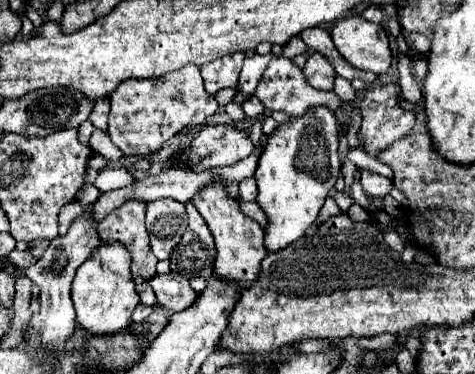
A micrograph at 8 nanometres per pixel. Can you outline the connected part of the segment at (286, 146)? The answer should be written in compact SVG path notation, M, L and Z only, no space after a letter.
M312 109L304 117L290 117L288 123L268 135L254 175L258 185L256 203L268 217L268 225L264 227L264 247L268 253L276 253L300 239L316 221L324 199L334 189L340 173L336 127L332 111Z

